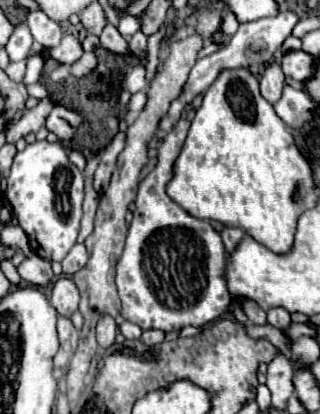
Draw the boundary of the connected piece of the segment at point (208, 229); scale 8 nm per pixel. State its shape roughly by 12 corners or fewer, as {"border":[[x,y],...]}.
{"border":[[190,122],[140,182],[120,314],[174,332],[230,306],[220,234],[168,194]]}

